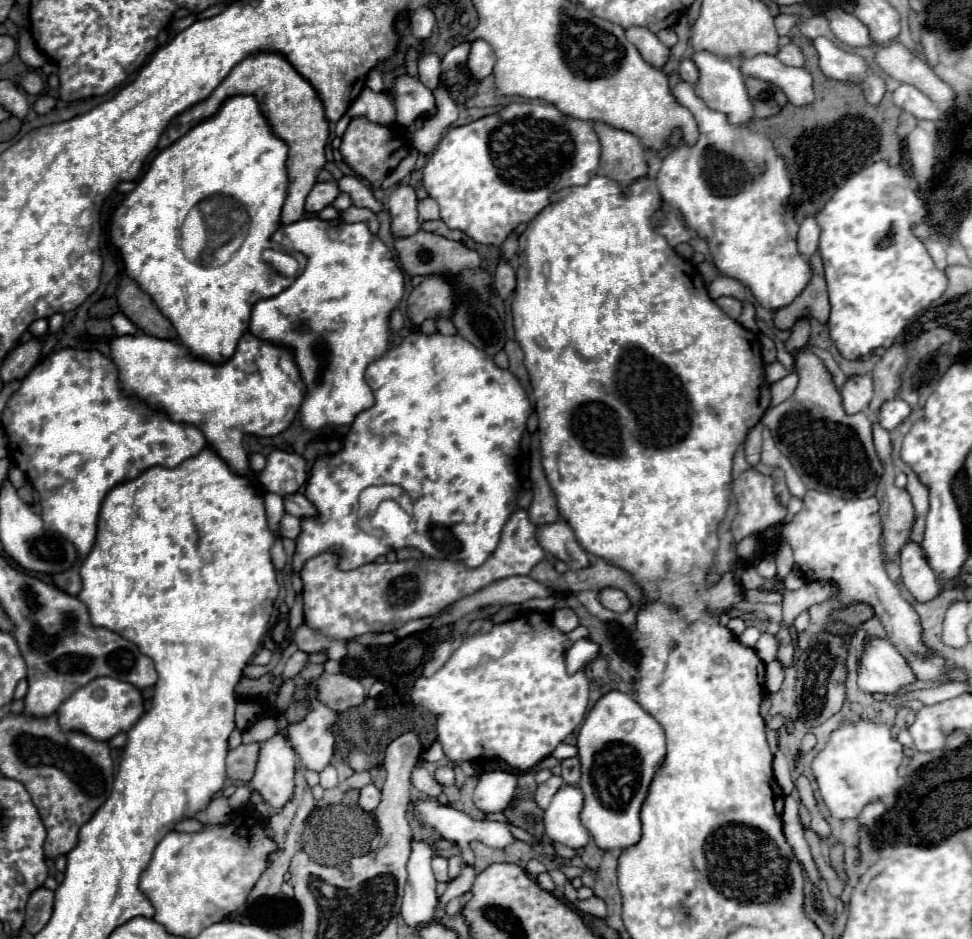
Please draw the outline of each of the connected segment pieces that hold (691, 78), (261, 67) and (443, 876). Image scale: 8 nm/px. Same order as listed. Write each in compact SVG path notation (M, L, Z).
M683 59L679 65L679 77L687 83L697 83L699 79L699 69L691 59Z
M261 51L245 57L241 63L237 63L231 73L219 83L219 87L203 101L195 103L175 119L171 119L169 127L163 131L159 139L159 149L165 149L173 141L177 141L191 125L197 125L199 121L211 117L215 109L219 109L219 101L223 97L231 97L235 93L255 93L259 97L259 103L263 105L263 113L271 121L273 133L287 141L289 145L289 159L287 159L287 171L289 171L289 197L283 205L281 223L287 225L291 221L299 221L303 217L303 205L317 183L317 175L325 169L327 157L325 157L325 145L329 139L329 121L325 117L325 105L315 87L301 77L301 73L281 55L275 51Z
M433 857L433 873L435 873L435 879L437 881L447 881L447 867L449 867L449 859L447 857Z

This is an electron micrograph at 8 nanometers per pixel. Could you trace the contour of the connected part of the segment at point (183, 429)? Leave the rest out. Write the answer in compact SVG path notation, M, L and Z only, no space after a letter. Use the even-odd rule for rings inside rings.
M59 349L39 361L7 401L1 415L1 427L9 441L7 447L11 461L17 463L39 493L43 527L59 533L77 549L77 563L71 569L53 575L53 583L71 595L79 595L81 591L79 563L93 547L103 497L121 481L131 481L149 467L177 467L185 459L195 457L207 445L203 433L193 425L175 423L165 413L153 411L137 399L121 397L115 363L95 349Z

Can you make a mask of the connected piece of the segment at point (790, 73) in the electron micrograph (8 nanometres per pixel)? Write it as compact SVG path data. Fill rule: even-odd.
M759 55L747 61L739 61L739 69L743 71L743 75L759 77L763 81L771 81L773 85L779 85L783 93L787 93L787 99L797 107L809 105L815 99L811 73L807 69L787 67L777 57Z

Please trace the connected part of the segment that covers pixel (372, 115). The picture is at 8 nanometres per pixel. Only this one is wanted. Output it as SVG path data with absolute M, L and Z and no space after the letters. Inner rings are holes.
M363 89L363 93L353 101L349 107L349 117L365 117L371 123L393 127L395 121L395 107L391 105L385 93L373 93L371 89Z

